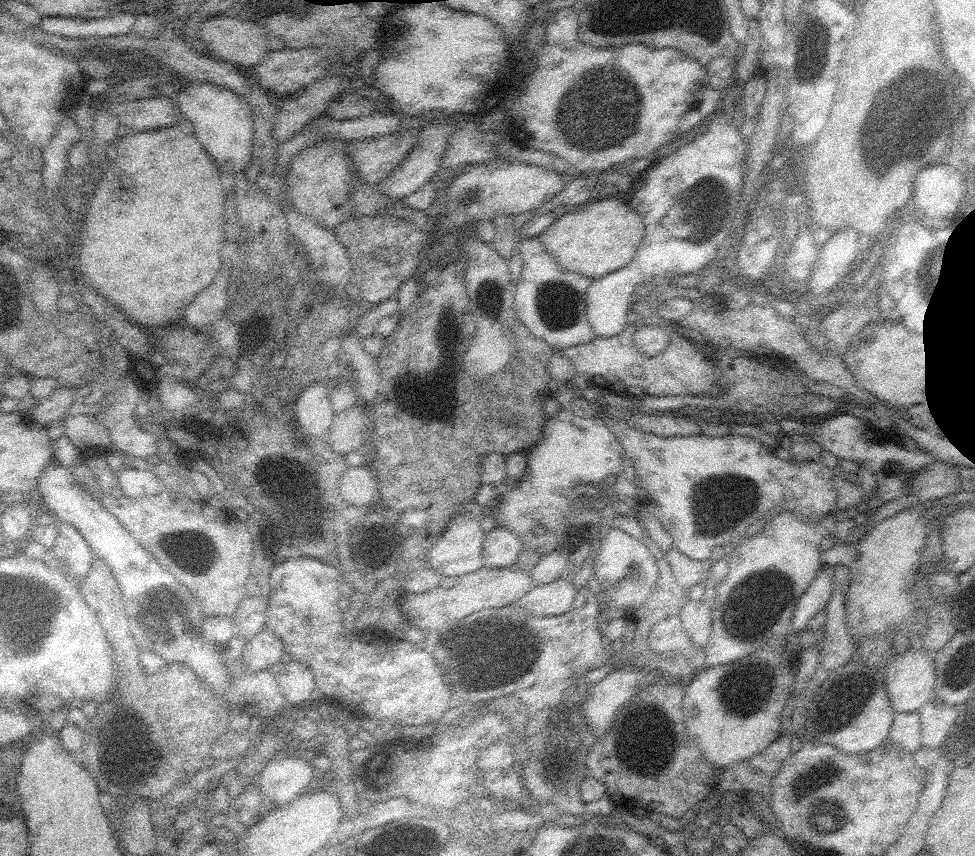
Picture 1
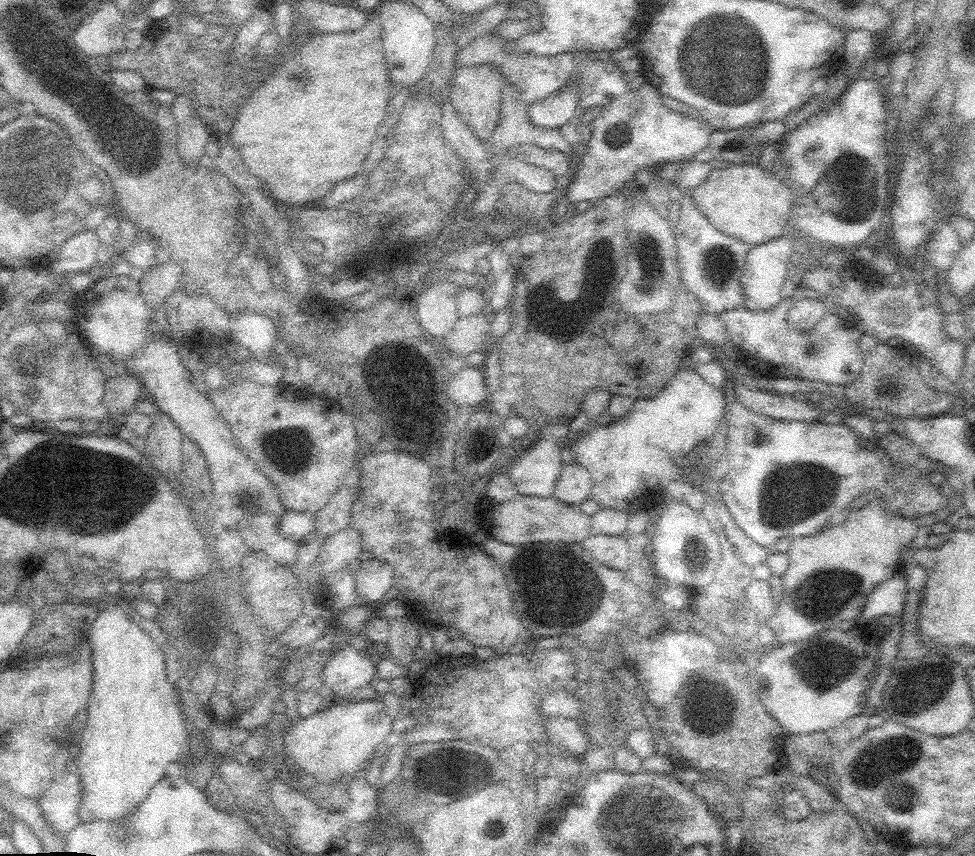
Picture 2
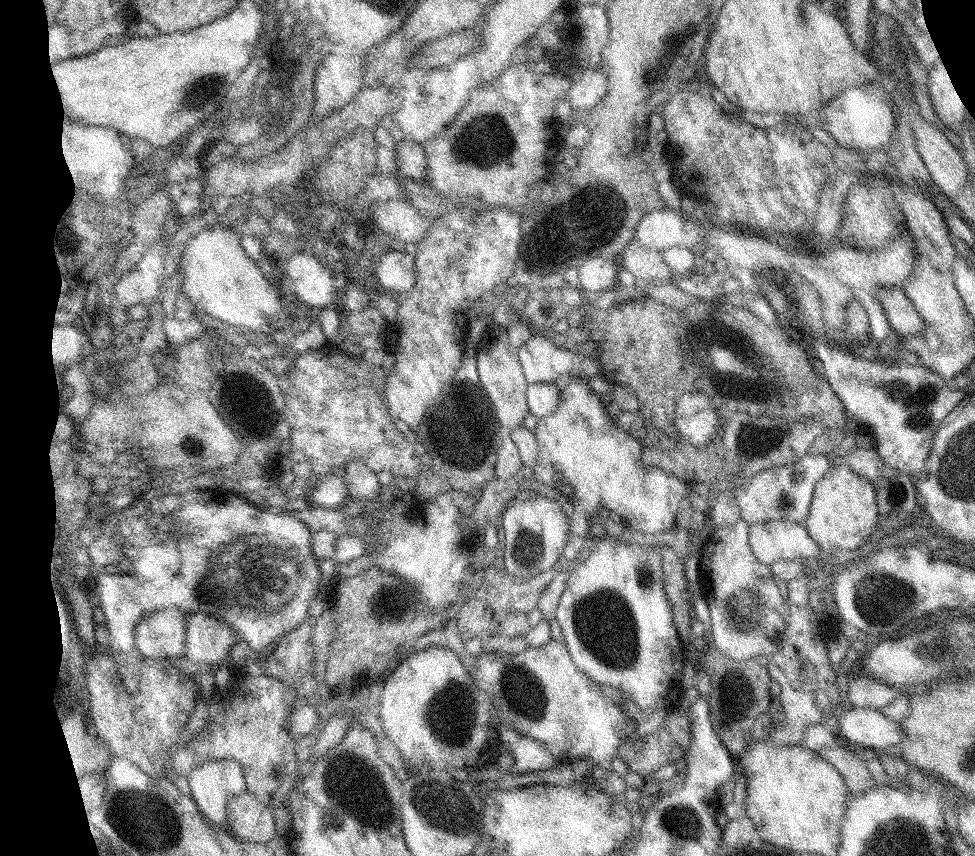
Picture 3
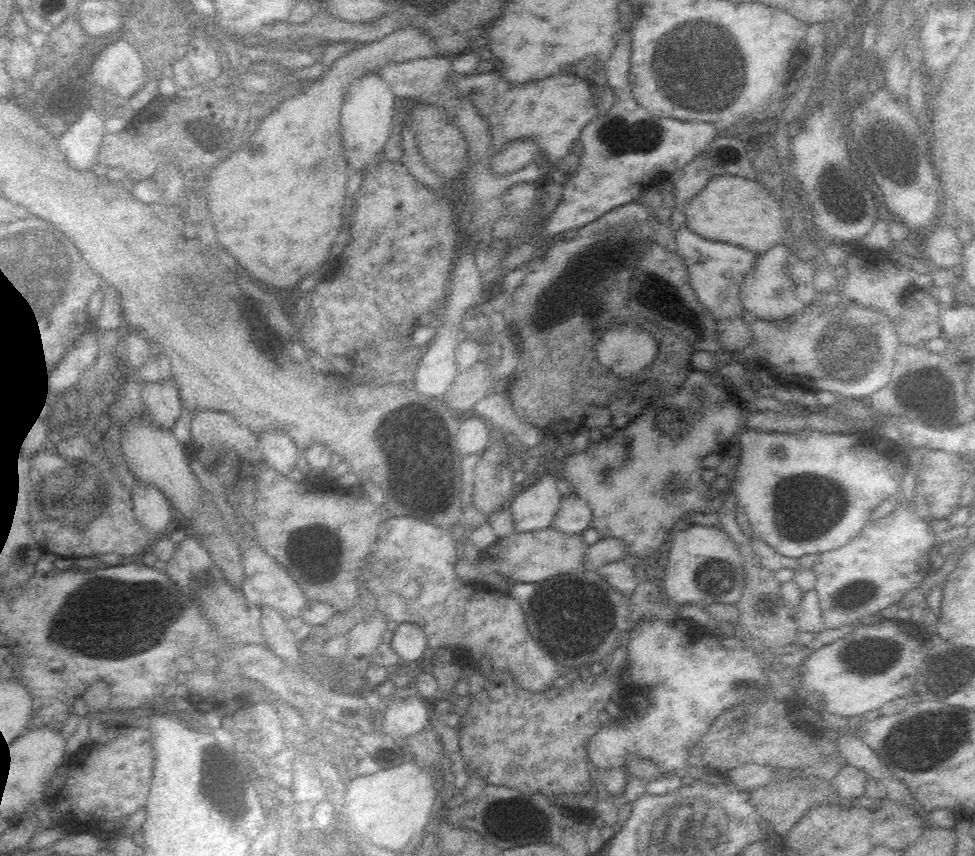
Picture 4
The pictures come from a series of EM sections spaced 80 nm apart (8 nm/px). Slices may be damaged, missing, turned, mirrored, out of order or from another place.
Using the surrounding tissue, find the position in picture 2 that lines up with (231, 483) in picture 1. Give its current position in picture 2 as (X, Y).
(341, 375)

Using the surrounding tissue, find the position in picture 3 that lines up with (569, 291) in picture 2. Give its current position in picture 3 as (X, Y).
(725, 359)

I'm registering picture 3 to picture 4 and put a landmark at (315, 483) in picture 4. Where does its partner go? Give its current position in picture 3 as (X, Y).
(554, 134)

